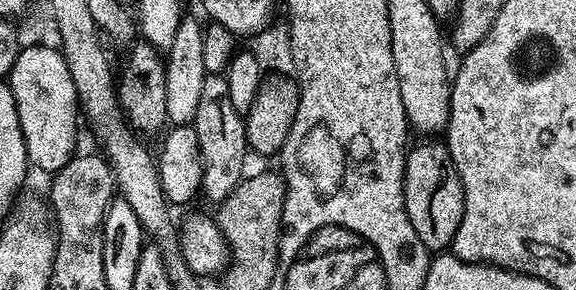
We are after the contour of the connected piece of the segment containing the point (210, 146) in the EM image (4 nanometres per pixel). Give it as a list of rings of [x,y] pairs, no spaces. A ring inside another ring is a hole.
[[[207,75],[204,91],[200,93],[200,106],[196,106],[193,126],[196,138],[200,138],[202,155],[201,195],[206,195],[215,202],[224,201],[243,180],[242,167],[246,164],[246,156],[248,157],[246,121],[243,113],[238,112],[236,106],[232,106],[232,98],[228,98],[228,82],[225,75]]]

